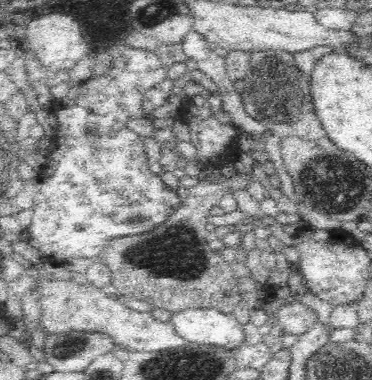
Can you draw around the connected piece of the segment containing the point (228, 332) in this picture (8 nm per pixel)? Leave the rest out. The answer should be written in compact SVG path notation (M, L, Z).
M216 308L182 309L172 313L170 324L176 335L190 345L204 344L226 348L238 348L246 333L243 325L231 314Z

